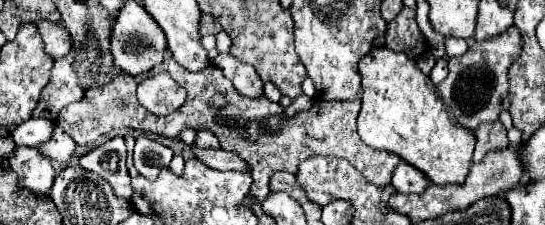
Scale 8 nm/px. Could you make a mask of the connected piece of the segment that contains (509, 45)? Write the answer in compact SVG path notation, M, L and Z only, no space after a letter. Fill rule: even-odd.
M510 26L498 38L488 38L486 42L468 42L468 52L460 58L448 60L448 78L438 84L444 104L454 112L456 120L464 128L478 128L482 122L496 122L498 114L508 108L508 66L520 56L522 38L520 32Z

